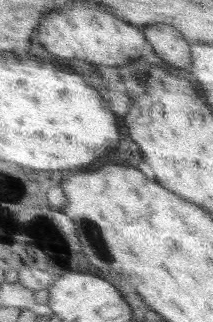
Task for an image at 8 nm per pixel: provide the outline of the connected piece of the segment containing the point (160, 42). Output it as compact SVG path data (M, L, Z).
M157 23L148 25L142 31L159 58L171 67L187 72L191 64L191 43L175 27Z

